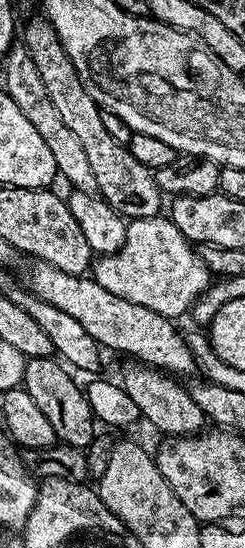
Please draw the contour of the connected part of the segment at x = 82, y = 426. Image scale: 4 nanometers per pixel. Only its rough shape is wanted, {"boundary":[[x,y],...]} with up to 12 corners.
{"boundary":[[27,359],[22,384],[63,445],[96,439],[83,385],[57,359]]}

